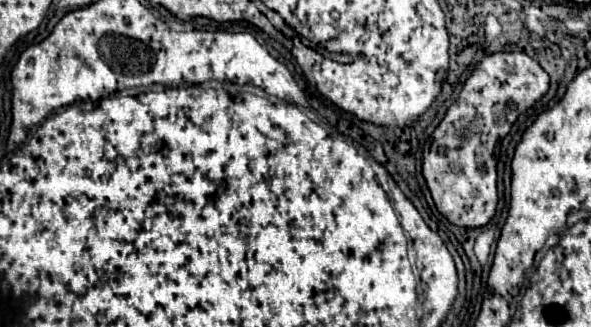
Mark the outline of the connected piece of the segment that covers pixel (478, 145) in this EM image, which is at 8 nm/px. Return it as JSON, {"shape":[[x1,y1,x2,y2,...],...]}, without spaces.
{"shape":[[495,52,495,54,485,56,485,58,475,66,475,70,473,70,471,76,467,78,467,82,465,82,465,86,463,86,459,98,449,106,445,118,443,118,441,124,435,128,435,132,433,132,433,144,431,144,429,152,427,152,425,158,423,158,423,178,425,178,425,182,427,182,429,190,431,190,433,202,435,202,435,206,437,206,437,210,439,210,451,224,455,224,455,226,465,226,465,228,481,228,481,226,485,226,485,224,495,216,495,210,497,210,497,160,493,158,493,146,495,146,495,142,497,142,497,138,499,138,501,134,507,134,507,132,511,130,511,126,513,126,513,122,517,120,517,116,523,114,529,106,533,106,547,90,549,90,549,76,547,76,547,72,545,72,533,58,529,58,529,56,523,54,523,52]]}

